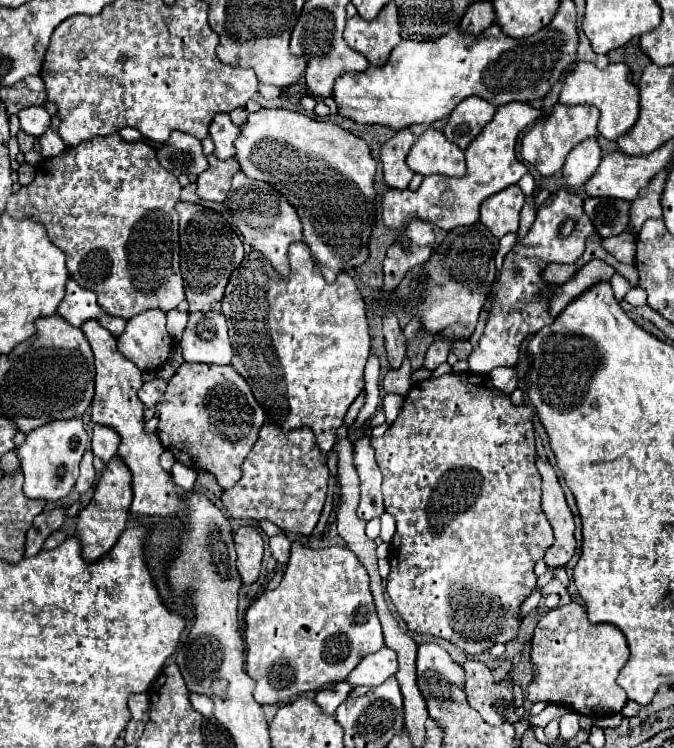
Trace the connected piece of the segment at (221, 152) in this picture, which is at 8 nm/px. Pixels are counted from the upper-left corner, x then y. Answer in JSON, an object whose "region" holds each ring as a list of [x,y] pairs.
{"region":[[[219,114],[213,118],[211,122],[211,138],[215,142],[215,156],[219,160],[227,160],[227,158],[233,158],[235,156],[235,138],[241,134],[241,130],[231,122],[229,114]]]}

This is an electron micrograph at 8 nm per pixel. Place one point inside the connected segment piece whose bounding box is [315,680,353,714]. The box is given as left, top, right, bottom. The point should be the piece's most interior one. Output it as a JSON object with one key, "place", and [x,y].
{"place":[329,698]}

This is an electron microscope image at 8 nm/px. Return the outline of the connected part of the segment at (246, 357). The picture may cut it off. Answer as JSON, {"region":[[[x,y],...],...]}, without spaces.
{"region":[[[303,242],[291,244],[289,256],[291,276],[287,280],[283,280],[255,250],[231,274],[221,304],[227,324],[231,324],[229,332],[235,352],[231,366],[235,366],[247,384],[251,384],[255,398],[265,408],[265,414],[271,422],[279,424],[283,430],[309,426],[317,436],[319,448],[327,454],[335,444],[335,432],[343,424],[347,408],[365,386],[363,368],[371,354],[369,324],[355,278],[343,272],[333,284],[327,284],[323,274],[315,272],[315,262]]]}

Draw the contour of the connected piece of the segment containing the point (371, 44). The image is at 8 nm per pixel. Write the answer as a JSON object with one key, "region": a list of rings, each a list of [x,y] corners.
{"region":[[[387,2],[375,20],[363,20],[361,16],[349,18],[343,38],[353,50],[361,52],[369,64],[383,66],[391,50],[401,42],[397,5]]]}

